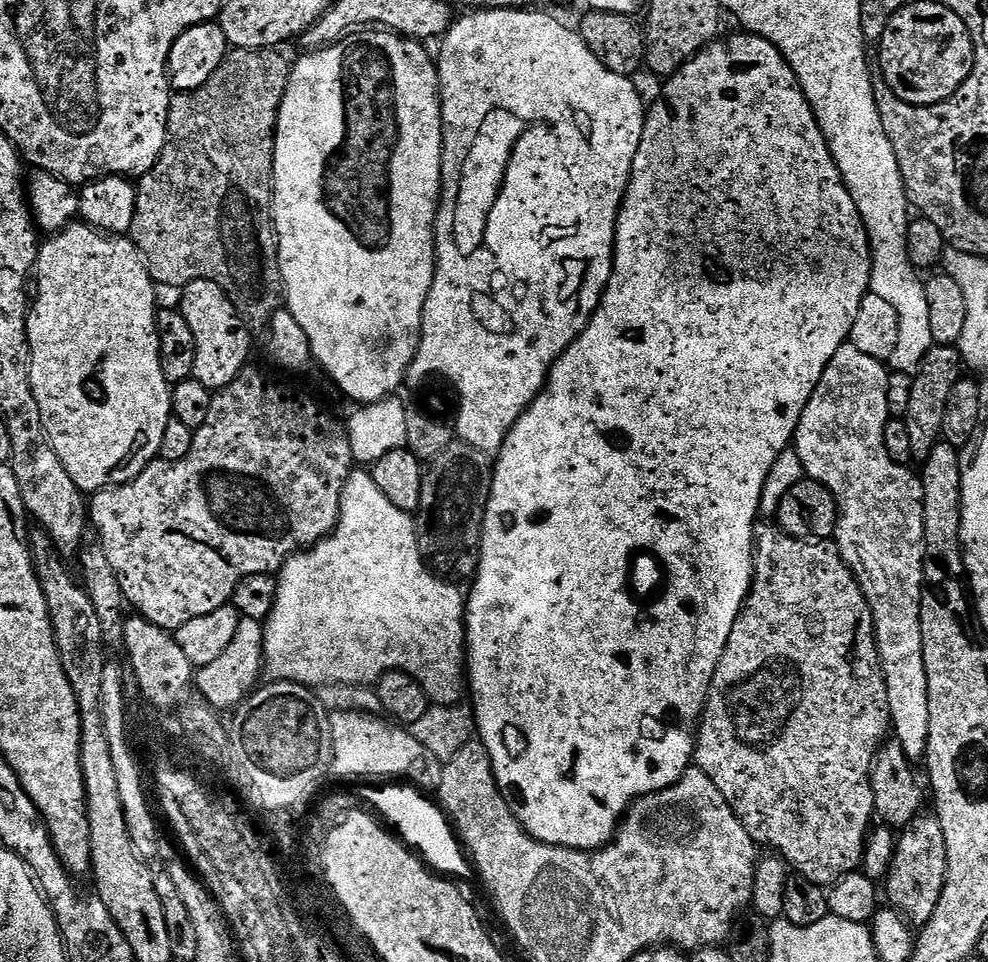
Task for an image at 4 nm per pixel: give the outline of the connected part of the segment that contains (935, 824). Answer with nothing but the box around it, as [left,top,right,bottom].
[882,814,948,926]

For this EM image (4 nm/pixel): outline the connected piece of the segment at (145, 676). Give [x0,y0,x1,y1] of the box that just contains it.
[125,614,194,710]

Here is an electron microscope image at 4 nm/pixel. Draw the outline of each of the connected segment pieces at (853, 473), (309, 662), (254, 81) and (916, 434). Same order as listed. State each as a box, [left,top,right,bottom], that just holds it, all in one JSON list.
[[794,342,930,762],[264,470,466,706],[130,48,292,333],[903,346,962,462]]

